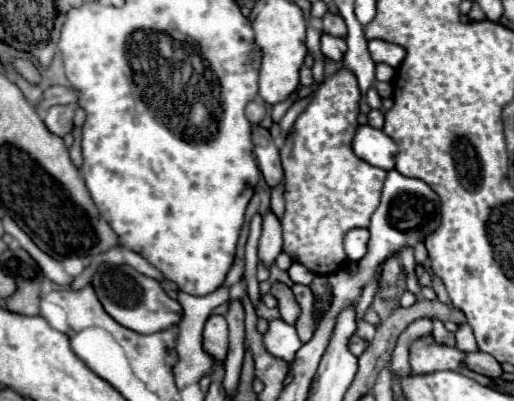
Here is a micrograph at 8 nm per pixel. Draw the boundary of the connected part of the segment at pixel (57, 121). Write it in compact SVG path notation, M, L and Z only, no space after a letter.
M66 104L66 106L52 106L46 116L44 116L44 124L46 128L56 134L56 136L64 136L68 132L72 132L72 120L74 120L74 104Z

